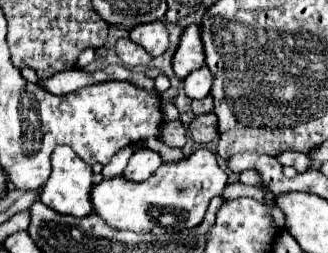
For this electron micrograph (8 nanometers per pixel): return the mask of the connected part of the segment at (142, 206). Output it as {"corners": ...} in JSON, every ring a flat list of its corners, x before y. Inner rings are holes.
{"corners":[[197,148,191,156,161,164,157,172,143,182,133,182,125,176,103,178,91,190,91,204,93,212,115,230,161,236,197,226,205,216,209,200,223,194,225,186,227,172,217,164,217,154,209,148]]}

